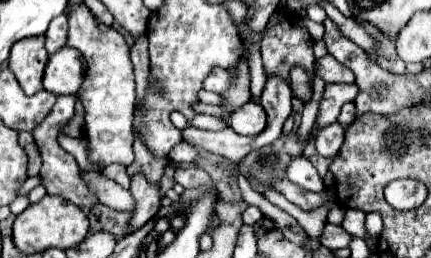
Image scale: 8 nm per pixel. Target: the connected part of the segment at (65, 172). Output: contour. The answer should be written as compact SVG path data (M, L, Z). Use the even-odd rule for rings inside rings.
M59 96L57 98L57 104L49 112L49 116L33 130L33 138L35 138L35 144L39 148L41 160L43 160L43 166L41 166L39 176L41 176L41 184L47 188L47 194L61 196L61 198L65 198L65 200L69 200L69 202L73 202L77 206L95 206L99 200L97 200L95 192L89 190L87 182L81 178L81 168L79 168L77 160L71 154L67 154L59 146L59 142L57 142L57 138L61 134L61 128L73 118L73 108L75 108L73 96Z

